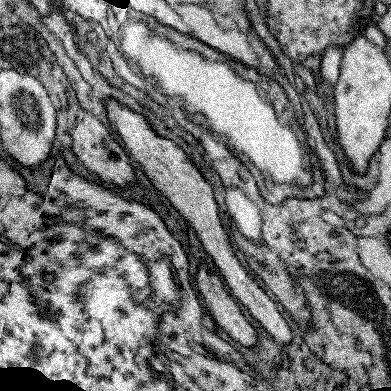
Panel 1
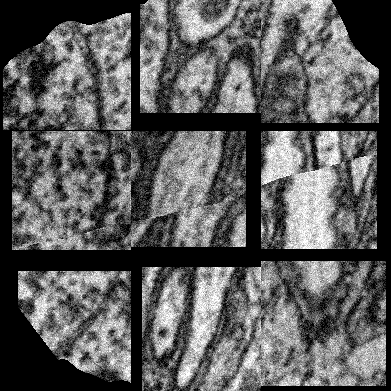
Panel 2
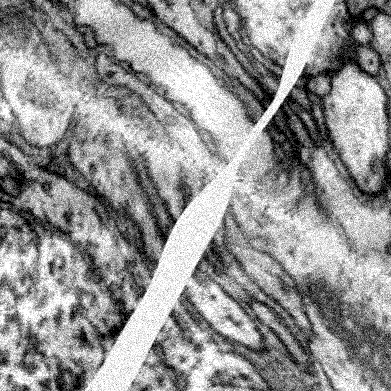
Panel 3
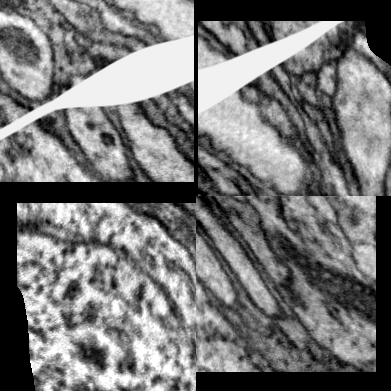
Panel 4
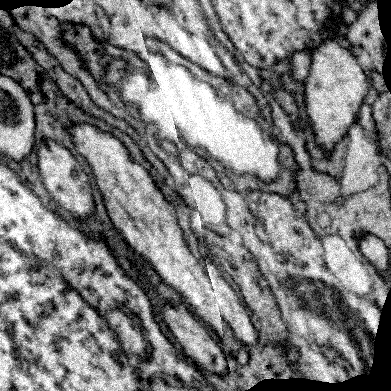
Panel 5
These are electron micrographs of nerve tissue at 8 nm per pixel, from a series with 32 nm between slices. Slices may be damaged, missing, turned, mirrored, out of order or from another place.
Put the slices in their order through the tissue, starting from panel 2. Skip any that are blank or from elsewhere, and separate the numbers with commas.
2, 5, 1, 4, 3

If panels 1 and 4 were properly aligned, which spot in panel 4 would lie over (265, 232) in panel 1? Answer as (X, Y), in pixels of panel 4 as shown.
(251, 196)

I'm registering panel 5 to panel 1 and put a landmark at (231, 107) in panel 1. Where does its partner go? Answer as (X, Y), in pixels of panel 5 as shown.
(189, 106)

